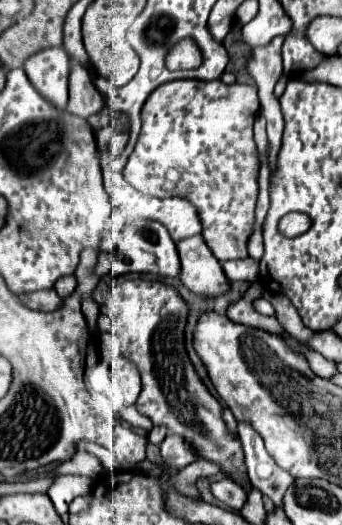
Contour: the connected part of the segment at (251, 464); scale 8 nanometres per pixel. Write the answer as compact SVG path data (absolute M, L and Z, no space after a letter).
M238 421L238 437L246 453L246 467L252 485L268 495L276 507L280 507L282 493L294 481L292 475L274 463L274 459L264 449L262 437L252 429L248 421Z

